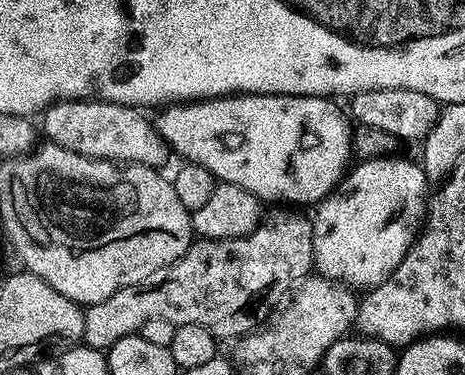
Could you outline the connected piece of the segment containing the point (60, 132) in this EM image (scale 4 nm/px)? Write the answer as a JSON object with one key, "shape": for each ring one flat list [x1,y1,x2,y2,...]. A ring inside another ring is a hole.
{"shape":[[59,99,41,114,40,129,47,133,49,140,65,149,72,149,86,157,104,157,121,163,135,163,151,167,162,167,172,150,166,140,158,134,155,122,145,117,141,108,132,105,121,105,111,101,97,99]]}

